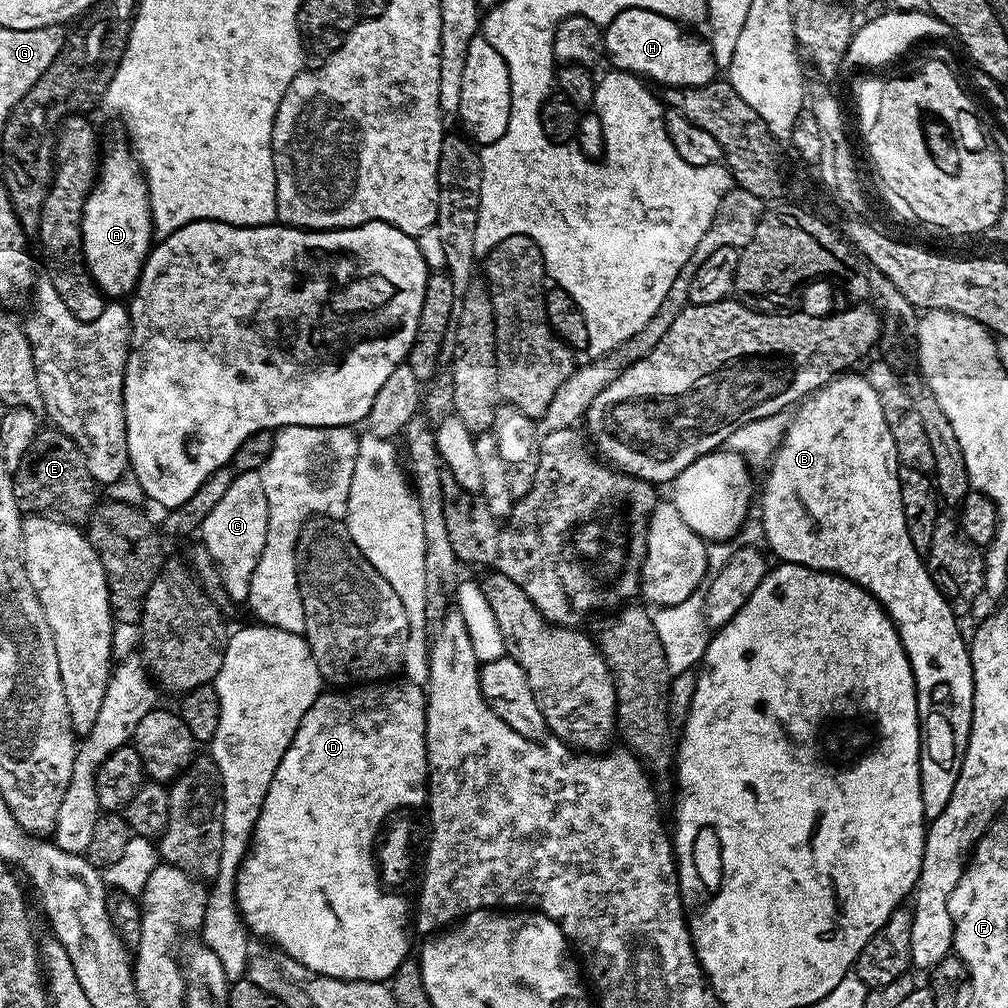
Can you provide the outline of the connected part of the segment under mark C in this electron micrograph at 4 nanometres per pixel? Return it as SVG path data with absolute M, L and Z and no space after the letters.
M241 472L226 490L222 502L206 514L206 522L198 530L199 539L209 550L219 565L229 601L247 601L250 594L250 578L258 558L262 558L262 546L266 546L268 529L268 503L266 490L262 490L262 478L259 472Z

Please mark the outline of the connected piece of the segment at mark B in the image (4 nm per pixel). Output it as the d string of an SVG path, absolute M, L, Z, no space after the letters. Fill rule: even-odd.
M841 374L834 380L828 381L818 392L813 392L795 409L792 421L784 432L784 438L776 447L776 453L767 465L768 477L764 480L764 493L759 493L758 519L764 524L764 539L767 546L772 547L772 552L777 561L786 564L801 564L819 572L832 572L836 576L844 576L853 580L858 586L867 588L868 593L875 598L887 611L888 617L896 625L896 632L900 635L902 646L908 655L908 661L914 674L916 687L916 709L920 719L920 793L922 794L922 810L925 821L932 821L946 810L946 802L950 802L950 794L954 794L954 782L958 782L962 762L966 754L966 746L970 738L970 722L972 721L972 703L974 702L974 678L972 677L972 657L966 636L960 633L958 617L946 602L946 598L934 586L928 573L925 557L910 542L910 534L906 530L906 518L902 518L902 494L898 486L898 470L902 466L896 458L894 438L890 434L890 426L886 426L886 417L882 415L882 402L880 401L880 388L872 385L864 376L856 374Z

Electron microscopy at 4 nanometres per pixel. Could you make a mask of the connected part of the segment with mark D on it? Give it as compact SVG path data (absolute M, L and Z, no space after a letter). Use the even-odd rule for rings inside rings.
M389 678L375 684L348 686L343 690L321 691L319 698L306 710L300 719L298 730L278 762L278 770L270 782L270 790L260 807L256 829L252 831L250 851L240 863L236 875L236 901L244 919L244 925L253 937L261 936L272 944L277 944L283 955L302 962L320 976L329 976L339 980L379 980L387 981L398 970L398 966L409 955L408 928L410 932L410 904L407 904L396 892L376 889L376 876L372 876L372 860L368 860L368 844L380 816L396 804L412 804L416 809L428 798L428 751L424 745L424 705L426 692L421 685L412 684L405 678Z

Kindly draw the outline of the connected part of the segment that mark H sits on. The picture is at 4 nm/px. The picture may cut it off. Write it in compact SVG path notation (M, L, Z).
M631 8L622 10L622 14L618 14L618 18L614 18L603 29L604 50L607 59L612 59L613 66L624 71L621 73L643 78L653 85L703 88L718 76L714 54L707 39L699 40L688 32L691 31L685 30L670 18L654 14L654 10Z

